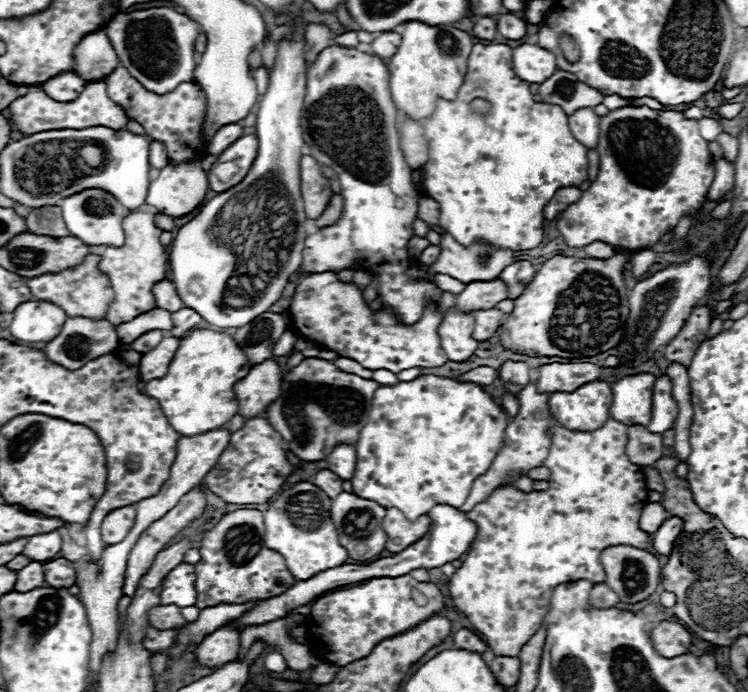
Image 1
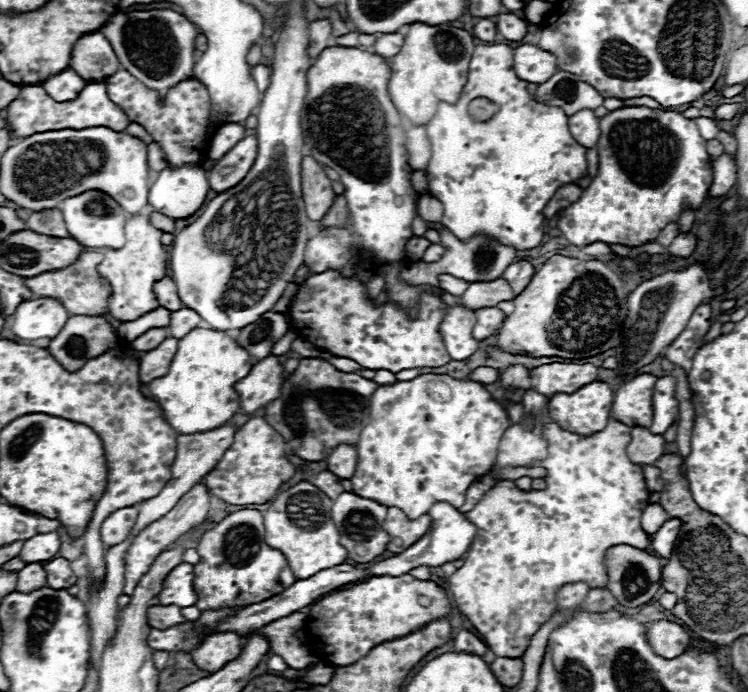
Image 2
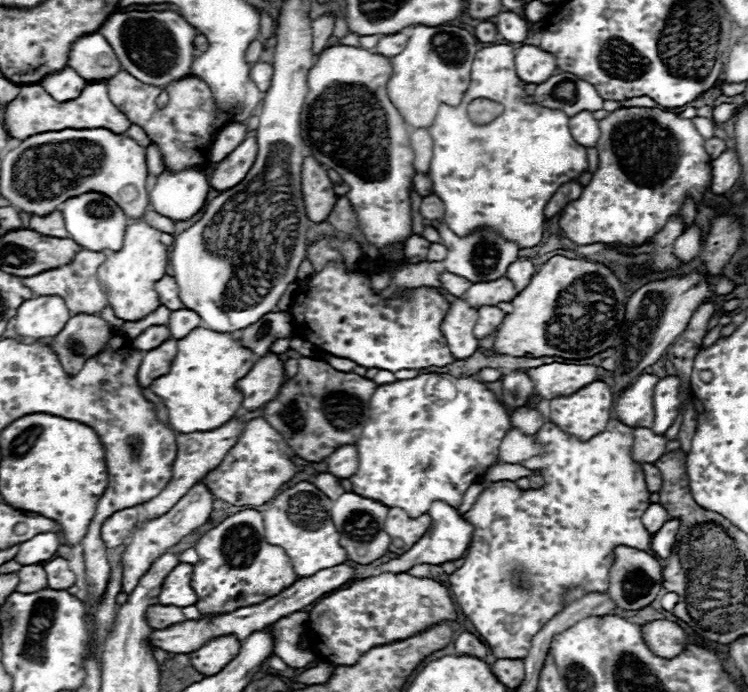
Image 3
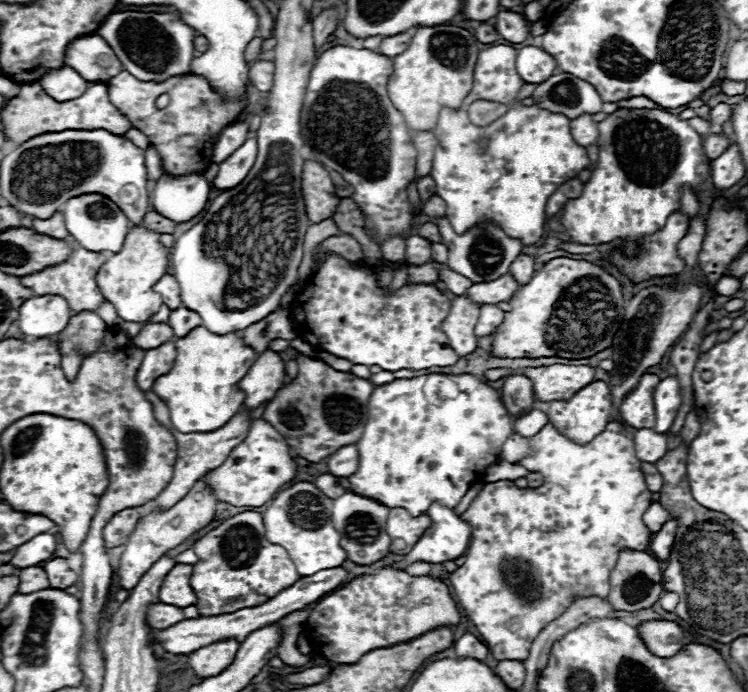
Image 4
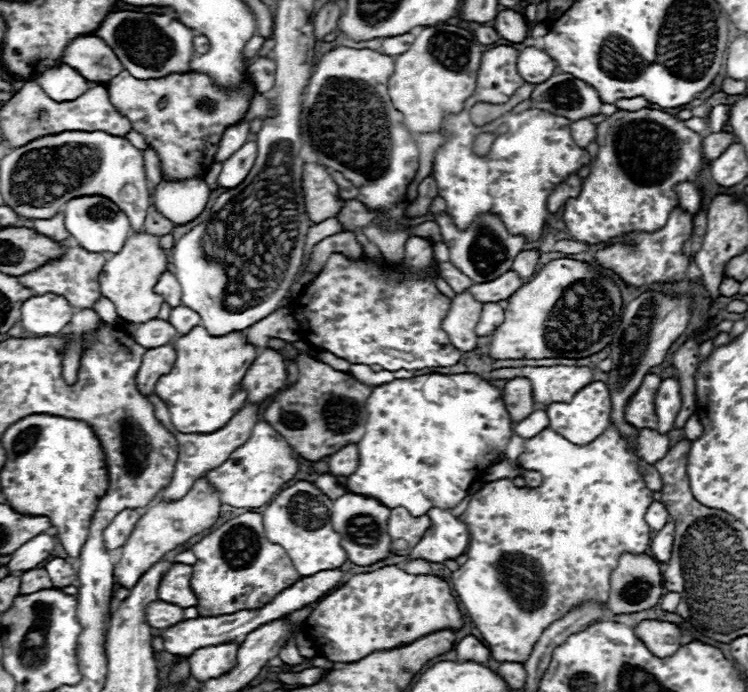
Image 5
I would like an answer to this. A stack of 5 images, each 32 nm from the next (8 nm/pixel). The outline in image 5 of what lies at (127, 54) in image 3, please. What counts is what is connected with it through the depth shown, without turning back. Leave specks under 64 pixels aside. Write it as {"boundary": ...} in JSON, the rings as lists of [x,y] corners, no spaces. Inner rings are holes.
{"boundary":[[[112,12],[96,30],[96,36],[104,38],[112,46],[114,54],[120,58],[124,70],[140,80],[158,80],[170,74],[190,72],[190,60],[194,54],[192,38],[196,32],[184,26],[178,18],[168,14],[142,14],[142,12]]]}

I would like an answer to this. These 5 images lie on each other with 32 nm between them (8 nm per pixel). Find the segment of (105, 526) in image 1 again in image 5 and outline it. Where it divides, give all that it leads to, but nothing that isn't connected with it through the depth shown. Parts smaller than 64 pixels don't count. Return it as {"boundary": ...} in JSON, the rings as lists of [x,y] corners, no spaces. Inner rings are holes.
{"boundary":[[[126,508],[114,516],[114,520],[104,528],[104,544],[108,550],[124,546],[128,534],[132,534],[140,514],[134,508]]]}

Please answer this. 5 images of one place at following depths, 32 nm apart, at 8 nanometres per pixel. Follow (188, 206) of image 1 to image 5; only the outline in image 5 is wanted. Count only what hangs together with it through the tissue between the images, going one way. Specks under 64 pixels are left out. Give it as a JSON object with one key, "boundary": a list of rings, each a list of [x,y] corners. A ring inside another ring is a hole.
{"boundary":[[[202,178],[190,180],[164,180],[154,188],[152,202],[156,210],[174,224],[194,220],[208,202],[210,188]]]}

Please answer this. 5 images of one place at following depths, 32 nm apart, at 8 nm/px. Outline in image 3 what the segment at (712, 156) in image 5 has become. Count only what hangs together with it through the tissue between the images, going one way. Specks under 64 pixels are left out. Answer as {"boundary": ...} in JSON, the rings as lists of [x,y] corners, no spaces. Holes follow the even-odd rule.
{"boundary":[[[708,138],[706,140],[706,150],[708,150],[708,156],[714,160],[714,158],[718,158],[724,150],[726,150],[726,144],[720,140],[720,138]]]}

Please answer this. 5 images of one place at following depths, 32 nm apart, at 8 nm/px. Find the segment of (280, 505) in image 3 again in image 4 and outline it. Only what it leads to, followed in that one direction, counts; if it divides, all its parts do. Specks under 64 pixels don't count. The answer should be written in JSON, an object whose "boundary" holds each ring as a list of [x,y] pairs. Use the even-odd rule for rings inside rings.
{"boundary":[[[298,482],[292,488],[282,490],[262,512],[266,540],[288,552],[300,576],[312,576],[318,570],[336,568],[346,560],[346,552],[340,546],[340,534],[330,520],[330,510],[332,500],[326,494],[322,494],[312,482]]]}

